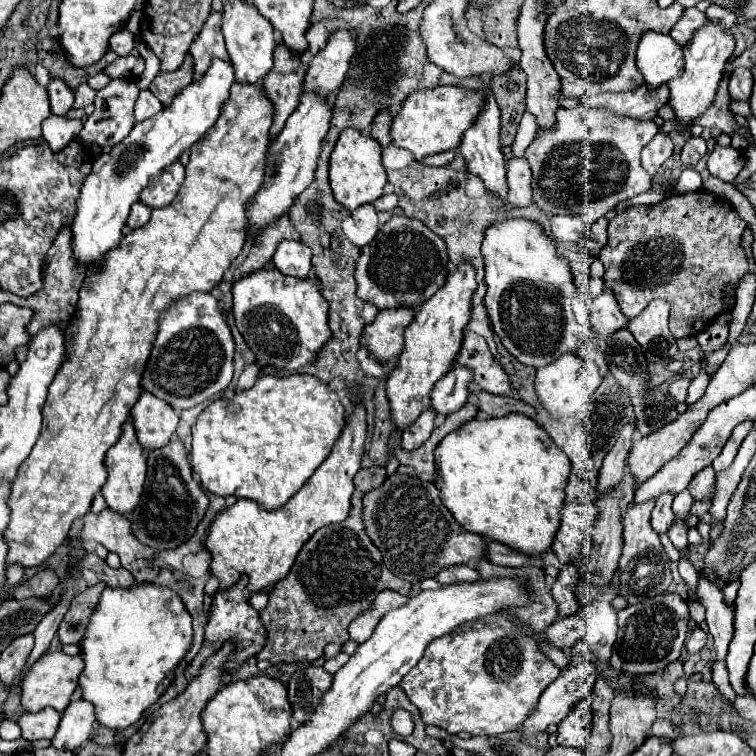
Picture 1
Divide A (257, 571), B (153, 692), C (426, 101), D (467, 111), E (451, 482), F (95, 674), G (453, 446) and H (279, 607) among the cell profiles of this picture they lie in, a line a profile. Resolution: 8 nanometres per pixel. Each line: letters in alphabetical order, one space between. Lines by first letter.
A
B F
C D
E G
H

